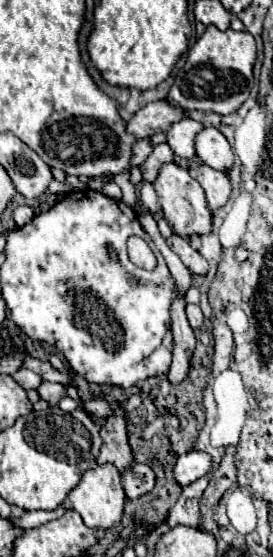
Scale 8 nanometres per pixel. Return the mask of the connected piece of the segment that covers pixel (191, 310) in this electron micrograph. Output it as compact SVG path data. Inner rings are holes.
M188 303L188 305L186 305L186 315L188 315L188 321L190 321L190 325L192 325L194 329L196 329L196 327L200 327L200 325L202 325L202 321L204 321L202 311L200 311L200 307L198 307L198 305Z

